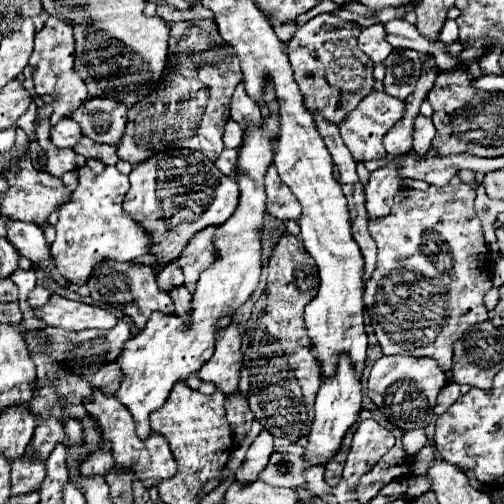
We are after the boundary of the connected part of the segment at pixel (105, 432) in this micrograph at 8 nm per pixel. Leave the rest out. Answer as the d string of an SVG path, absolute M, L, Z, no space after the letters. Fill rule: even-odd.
M93 390L93 400L85 402L83 406L85 406L87 414L95 418L103 442L105 444L111 442L111 452L113 452L117 470L133 472L133 480L141 480L147 490L161 484L161 482L147 482L147 480L165 480L165 478L173 478L177 474L177 464L175 464L175 458L173 458L165 438L159 438L159 434L151 434L147 438L147 442L141 442L135 434L135 426L133 426L133 418L131 418L129 410L125 410L125 406L121 406L117 402L117 398L105 396L105 394L101 394L101 390Z

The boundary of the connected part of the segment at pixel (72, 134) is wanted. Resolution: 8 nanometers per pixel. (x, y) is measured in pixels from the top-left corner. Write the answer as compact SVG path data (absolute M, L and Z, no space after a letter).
M61 118L51 128L51 142L57 148L71 148L71 146L75 146L77 138L81 138L81 128L71 118Z

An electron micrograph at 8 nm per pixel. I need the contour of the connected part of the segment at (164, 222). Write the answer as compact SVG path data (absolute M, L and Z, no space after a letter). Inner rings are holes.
M173 150L173 152L161 152L149 158L149 162L141 162L141 166L135 166L133 172L129 174L131 188L125 196L123 208L125 214L129 214L137 224L145 228L145 232L151 238L151 254L155 256L157 264L155 268L159 270L161 266L167 266L169 262L177 260L185 244L197 234L201 228L211 226L211 224L223 224L237 208L239 200L239 188L237 182L225 174L221 174L209 158L205 158L203 152L199 150Z

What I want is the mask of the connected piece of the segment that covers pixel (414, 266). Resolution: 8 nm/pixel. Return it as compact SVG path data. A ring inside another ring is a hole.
M455 176L449 180L449 184L429 186L425 192L407 190L407 198L405 188L399 190L391 214L377 222L369 220L369 232L377 242L379 260L373 278L365 286L363 300L383 354L431 356L445 366L447 374L451 374L453 344L469 326L487 320L483 298L491 288L491 264L487 256L489 248L483 238L483 226L477 218L473 202L475 190Z

